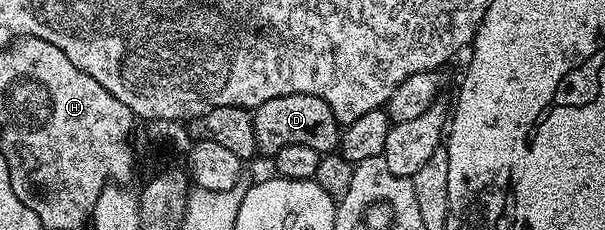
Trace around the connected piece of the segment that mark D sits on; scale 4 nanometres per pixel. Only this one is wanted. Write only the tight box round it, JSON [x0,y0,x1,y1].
[252,93,342,157]

